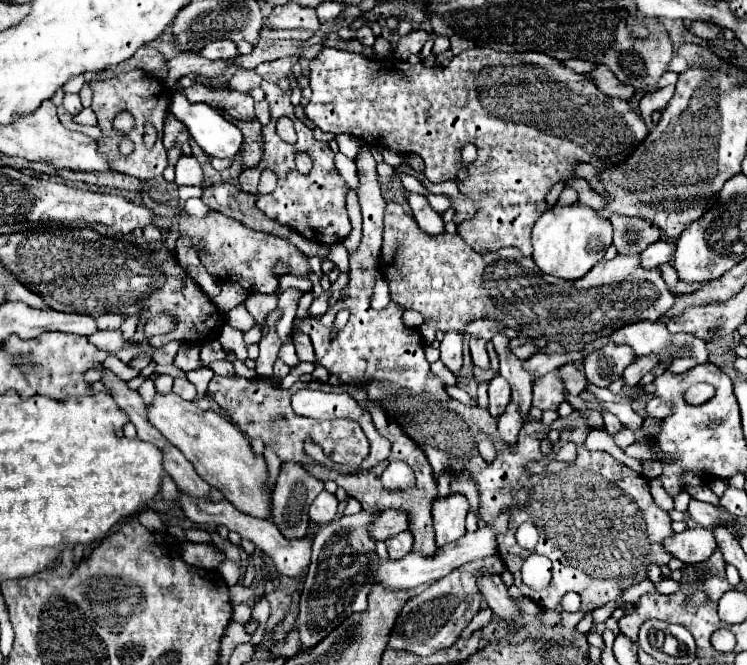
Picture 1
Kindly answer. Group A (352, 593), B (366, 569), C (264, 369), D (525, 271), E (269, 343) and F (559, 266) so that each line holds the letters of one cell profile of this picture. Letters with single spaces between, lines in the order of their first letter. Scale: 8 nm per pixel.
A B
C E
D
F

